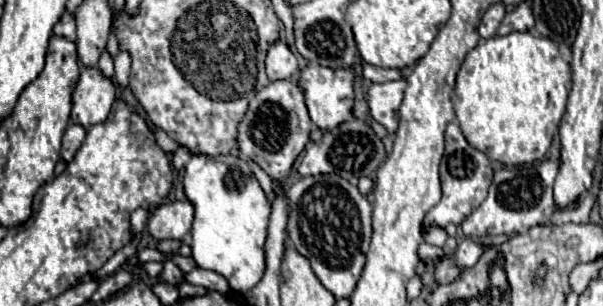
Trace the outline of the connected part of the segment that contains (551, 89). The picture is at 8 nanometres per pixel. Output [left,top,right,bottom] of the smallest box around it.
[451,32,571,166]

